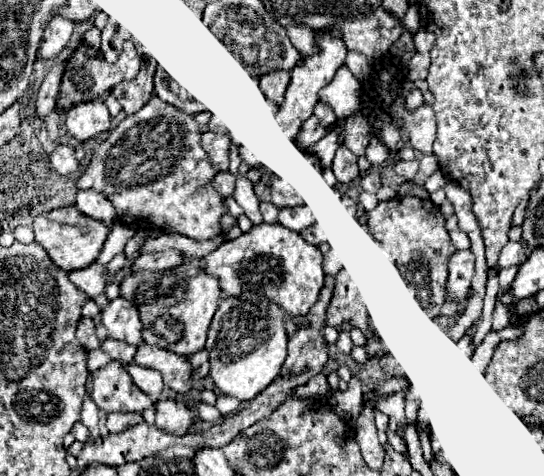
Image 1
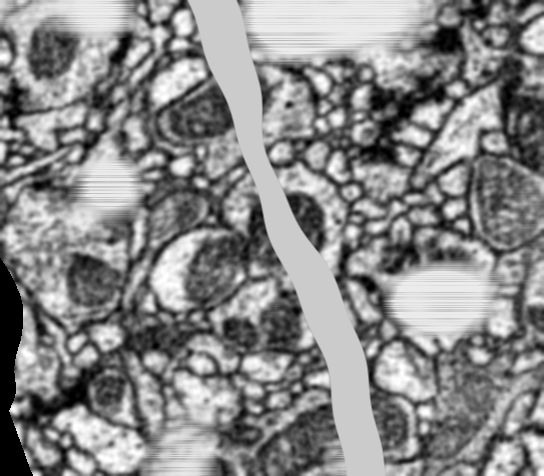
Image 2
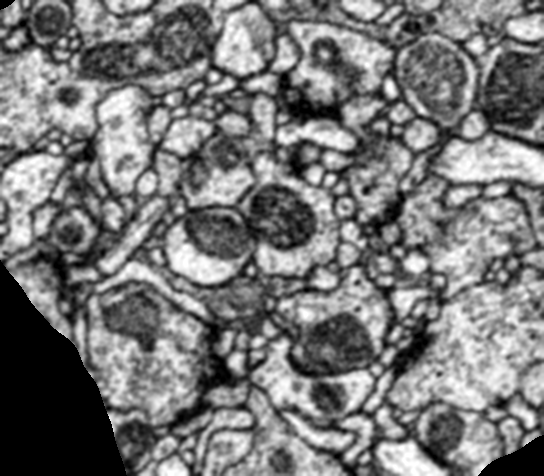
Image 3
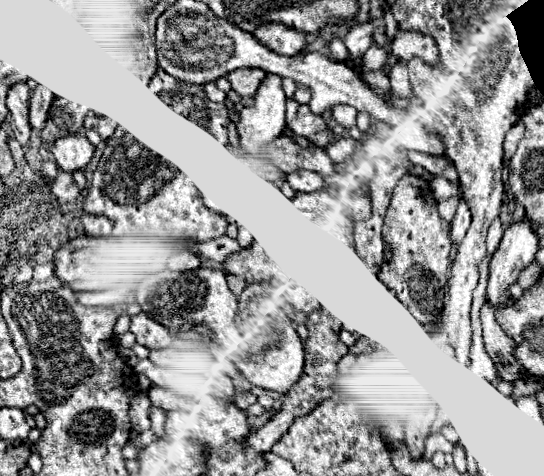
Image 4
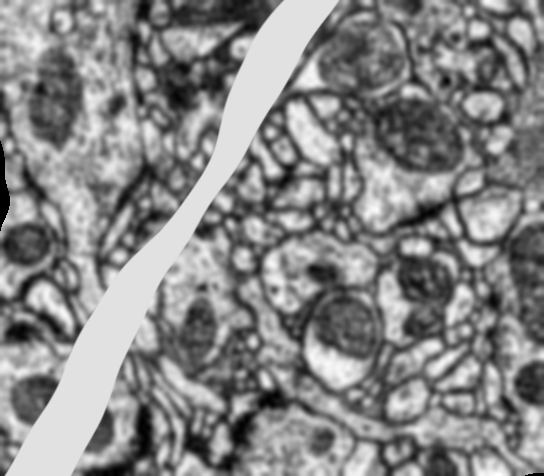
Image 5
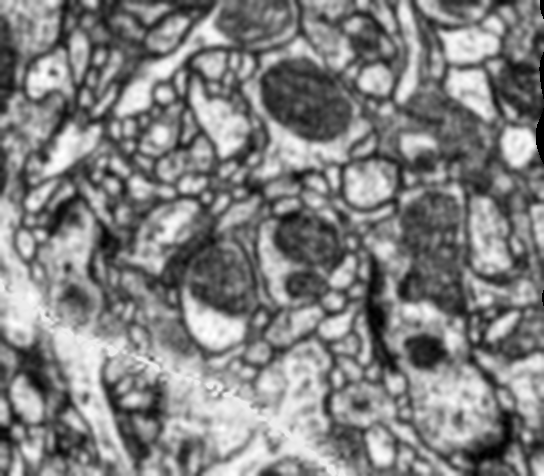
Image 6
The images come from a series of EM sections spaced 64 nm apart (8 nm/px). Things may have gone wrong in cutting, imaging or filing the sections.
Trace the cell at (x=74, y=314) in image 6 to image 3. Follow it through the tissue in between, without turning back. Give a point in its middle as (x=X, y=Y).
(x=343, y=329)

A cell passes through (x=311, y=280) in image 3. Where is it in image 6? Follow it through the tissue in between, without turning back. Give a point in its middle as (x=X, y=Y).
(x=124, y=215)

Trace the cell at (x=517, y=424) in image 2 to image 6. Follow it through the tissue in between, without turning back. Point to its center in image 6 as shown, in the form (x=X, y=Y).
(x=438, y=65)

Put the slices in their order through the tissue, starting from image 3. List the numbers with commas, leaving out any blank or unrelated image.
3, 2, 1, 5, 4, 6

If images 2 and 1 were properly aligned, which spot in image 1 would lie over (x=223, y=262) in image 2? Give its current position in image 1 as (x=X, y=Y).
(x=243, y=322)

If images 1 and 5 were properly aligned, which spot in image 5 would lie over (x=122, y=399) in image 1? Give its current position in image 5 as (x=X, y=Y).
(x=461, y=381)

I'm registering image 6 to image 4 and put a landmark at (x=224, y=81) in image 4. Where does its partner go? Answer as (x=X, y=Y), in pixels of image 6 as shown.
(x=236, y=61)

